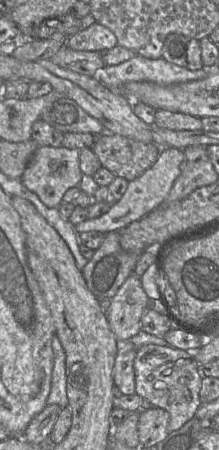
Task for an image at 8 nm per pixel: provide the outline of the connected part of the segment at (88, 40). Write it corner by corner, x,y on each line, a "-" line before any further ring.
94,22
89,27
68,37
66,46
75,51
103,51
117,45
115,34
107,27

